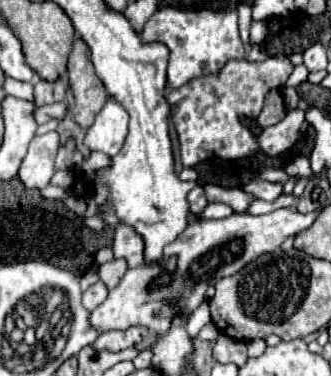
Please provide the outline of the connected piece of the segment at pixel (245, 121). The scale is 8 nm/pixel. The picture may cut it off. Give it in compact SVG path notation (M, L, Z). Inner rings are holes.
M268 57L266 61L260 63L250 63L246 59L232 59L222 67L222 71L206 77L196 77L186 85L168 91L166 99L172 105L172 121L178 131L184 167L194 167L196 163L206 161L210 157L234 161L248 157L256 151L276 157L292 149L300 137L298 133L305 121L305 112L299 108L288 111L278 125L260 131L260 135L250 131L250 123L260 115L266 93L270 89L284 87L292 69L294 67L288 57ZM234 99L246 99L246 103L236 101L238 103L236 105Z

